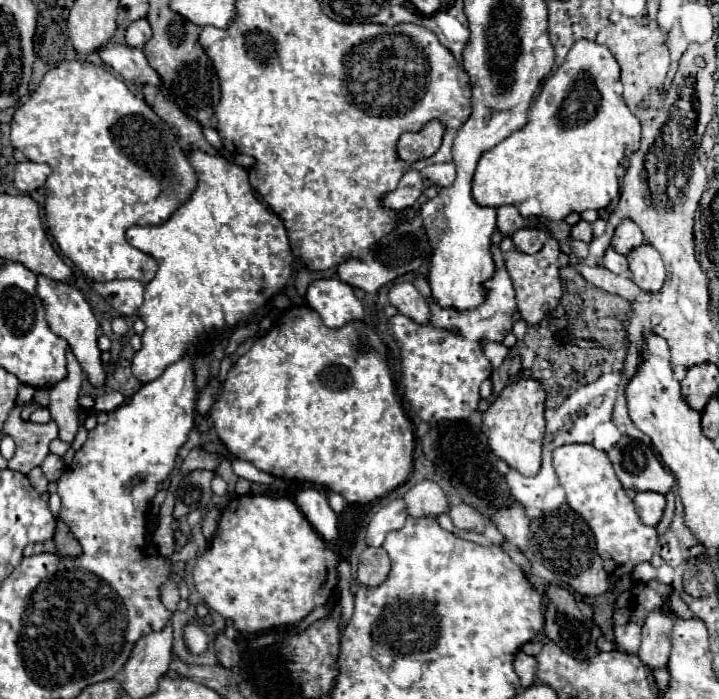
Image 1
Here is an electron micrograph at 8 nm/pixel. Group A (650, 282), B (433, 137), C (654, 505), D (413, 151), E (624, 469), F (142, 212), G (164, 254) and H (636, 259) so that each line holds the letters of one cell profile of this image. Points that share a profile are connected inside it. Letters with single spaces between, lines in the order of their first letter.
A H
B D
C
E
F
G

